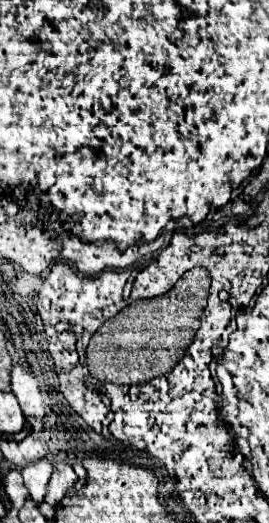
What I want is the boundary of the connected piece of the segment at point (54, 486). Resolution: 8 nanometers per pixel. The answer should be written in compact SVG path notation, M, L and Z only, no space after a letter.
M55 464L57 470L51 474L49 486L47 486L47 496L45 502L51 506L57 506L57 502L61 502L61 498L75 490L75 482L77 482L77 474L73 472L73 468L69 464Z

